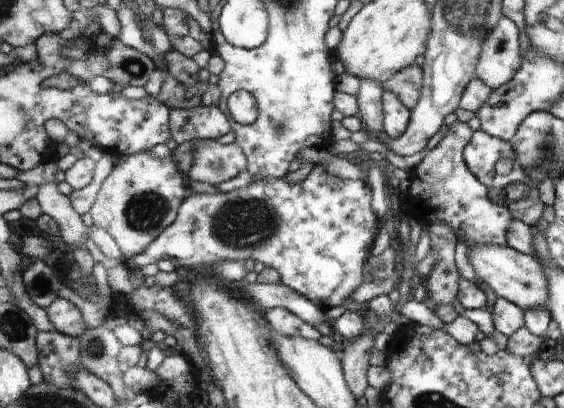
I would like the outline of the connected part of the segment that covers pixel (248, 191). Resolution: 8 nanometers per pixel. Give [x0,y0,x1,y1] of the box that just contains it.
[126,165,377,311]

